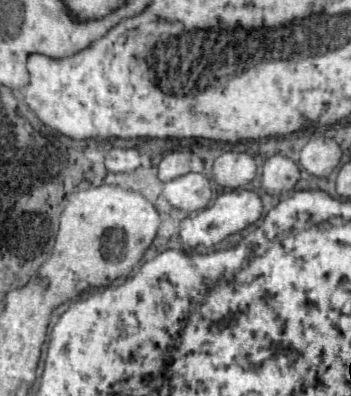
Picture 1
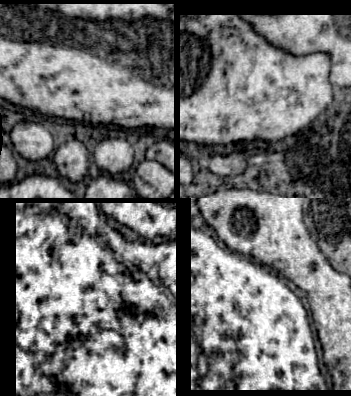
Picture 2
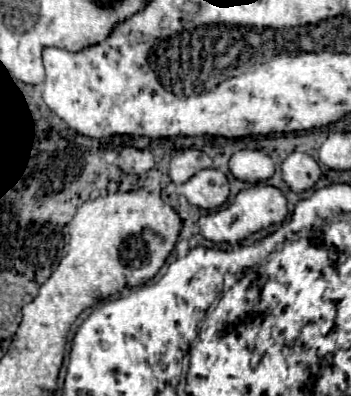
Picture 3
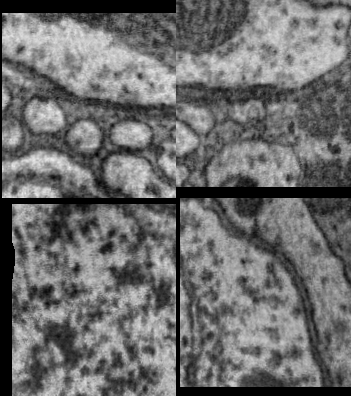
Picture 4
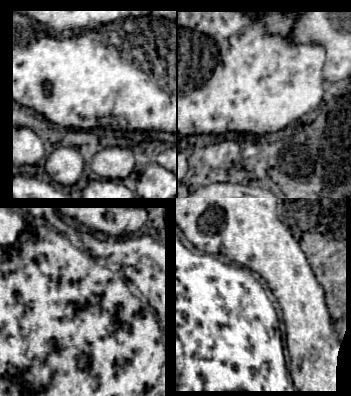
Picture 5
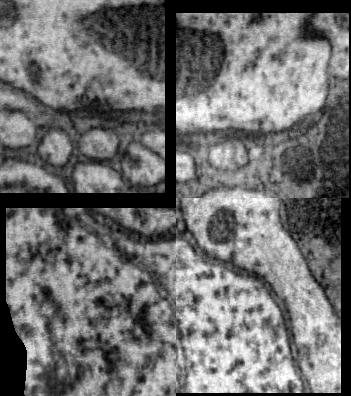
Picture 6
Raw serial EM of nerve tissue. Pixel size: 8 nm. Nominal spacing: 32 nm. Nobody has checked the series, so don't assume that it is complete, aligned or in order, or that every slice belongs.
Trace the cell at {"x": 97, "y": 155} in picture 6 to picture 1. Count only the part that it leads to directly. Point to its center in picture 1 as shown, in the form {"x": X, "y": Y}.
{"x": 234, "y": 170}

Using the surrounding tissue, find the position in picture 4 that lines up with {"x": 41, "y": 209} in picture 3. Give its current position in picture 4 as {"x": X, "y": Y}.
{"x": 329, "y": 152}

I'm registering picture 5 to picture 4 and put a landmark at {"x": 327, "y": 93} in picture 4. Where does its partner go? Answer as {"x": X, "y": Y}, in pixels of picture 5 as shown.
{"x": 304, "y": 136}

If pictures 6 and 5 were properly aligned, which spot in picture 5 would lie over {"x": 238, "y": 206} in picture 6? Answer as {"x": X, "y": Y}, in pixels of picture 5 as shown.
{"x": 230, "y": 201}

